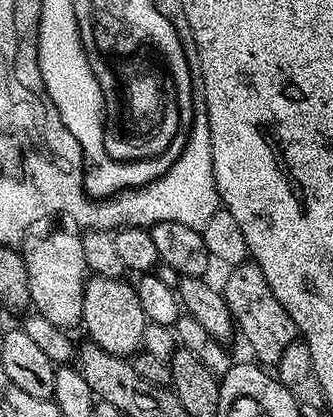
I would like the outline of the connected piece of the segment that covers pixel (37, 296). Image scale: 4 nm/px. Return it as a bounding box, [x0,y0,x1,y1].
[20,232,88,330]

